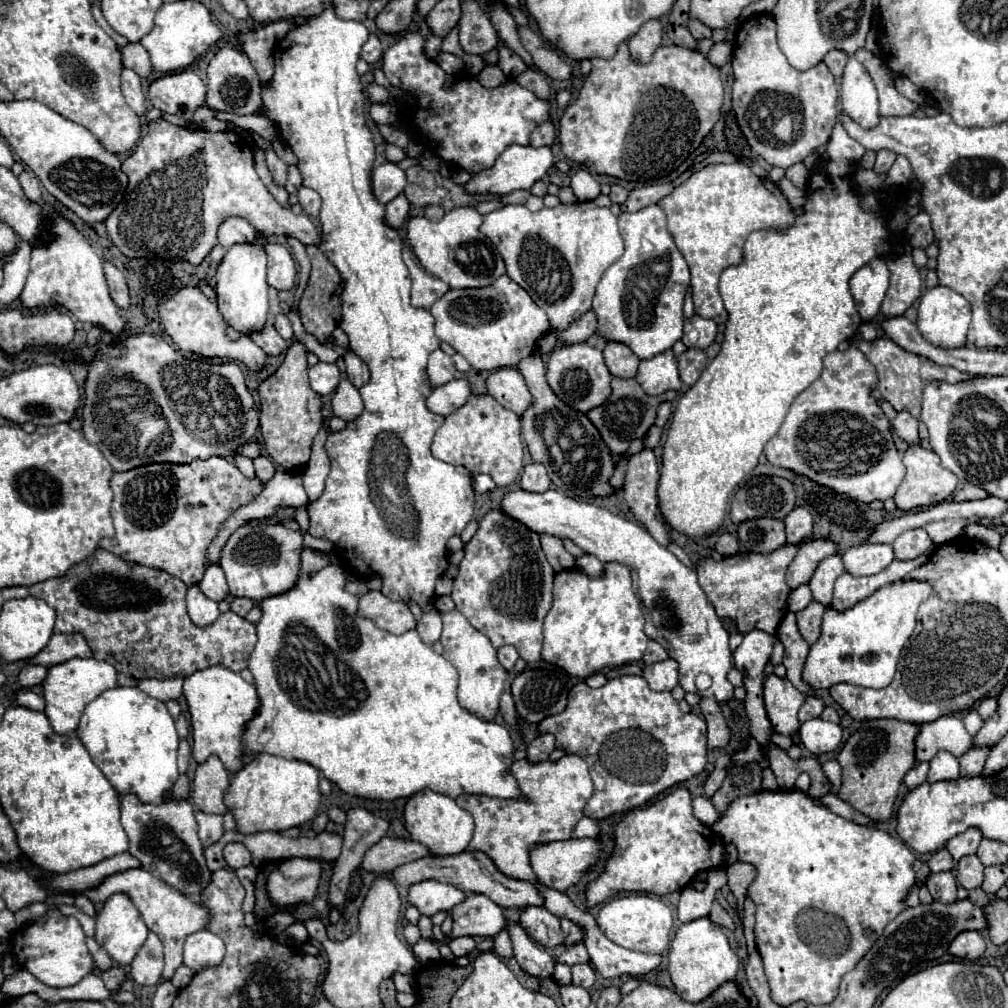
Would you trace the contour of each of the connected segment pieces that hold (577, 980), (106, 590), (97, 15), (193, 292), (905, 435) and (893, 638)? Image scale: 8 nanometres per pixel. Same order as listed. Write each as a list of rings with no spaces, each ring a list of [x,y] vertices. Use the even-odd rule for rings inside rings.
[[[588,963],[572,965],[572,983],[580,985],[584,989],[592,989],[592,985],[594,985],[594,971],[590,969]]]
[[[96,549],[88,559],[70,567],[66,575],[46,579],[30,587],[30,595],[48,601],[56,609],[54,633],[80,633],[84,635],[88,647],[96,659],[108,661],[118,673],[132,675],[134,679],[170,679],[170,677],[188,677],[198,669],[212,665],[224,665],[232,671],[242,671],[242,659],[248,659],[256,645],[256,625],[248,619],[236,615],[234,611],[222,613],[212,625],[196,627],[186,613],[186,585],[160,571],[150,569],[122,557]]]
[[[92,5],[92,13],[94,13],[94,19],[96,19],[96,23],[98,23],[98,25],[100,25],[100,27],[102,27],[102,29],[104,29],[104,31],[106,31],[106,33],[108,33],[108,35],[110,35],[114,41],[116,41],[116,45],[118,45],[118,47],[124,47],[124,43],[122,43],[122,37],[120,37],[120,35],[118,35],[118,33],[116,33],[116,31],[110,27],[110,25],[108,25],[108,21],[104,19],[104,15],[102,15],[100,7]]]
[[[184,287],[176,291],[172,299],[168,299],[164,305],[158,307],[164,331],[172,337],[172,341],[188,353],[196,353],[208,359],[238,359],[244,361],[250,369],[260,369],[266,363],[266,353],[254,345],[254,341],[248,335],[240,335],[234,329],[230,329],[224,319],[220,317],[216,303],[210,301],[200,289],[196,287]]]
[[[900,411],[896,415],[896,419],[892,421],[892,427],[894,427],[896,435],[902,437],[906,443],[914,445],[920,441],[918,439],[918,419],[914,419],[908,411]]]
[[[896,581],[844,613],[828,607],[820,639],[810,645],[802,671],[804,683],[812,689],[830,689],[836,683],[852,683],[872,689],[890,685],[900,651],[916,627],[918,605],[930,593],[932,587],[924,581]]]

